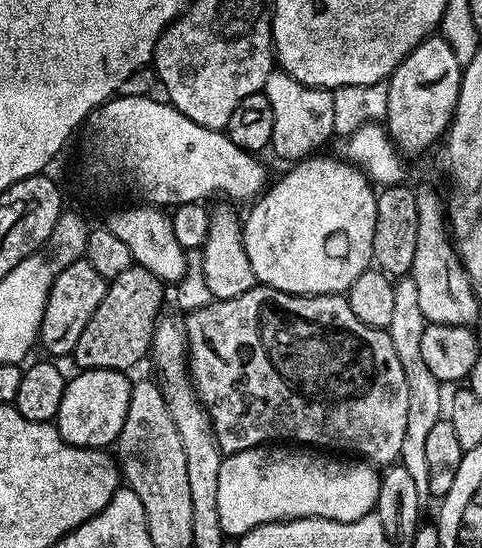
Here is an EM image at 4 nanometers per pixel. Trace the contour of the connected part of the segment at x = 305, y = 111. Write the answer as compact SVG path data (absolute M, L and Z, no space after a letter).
M277 68L266 79L264 92L273 109L273 138L269 146L277 157L297 162L334 135L334 96L330 89L305 87Z

